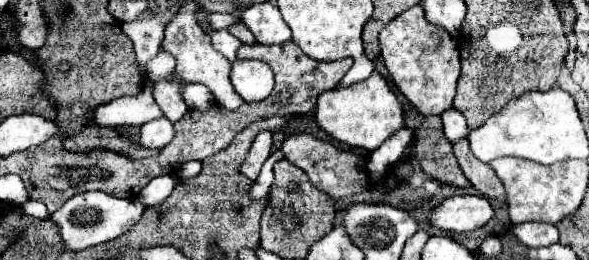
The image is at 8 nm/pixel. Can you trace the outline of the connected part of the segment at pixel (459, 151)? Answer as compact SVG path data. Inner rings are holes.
M461 139L459 143L453 143L453 153L465 173L465 177L471 181L471 185L487 199L499 199L505 201L505 191L503 191L503 183L497 179L495 171L491 165L481 163L479 159L475 159L475 155L471 155L469 149L469 139Z

